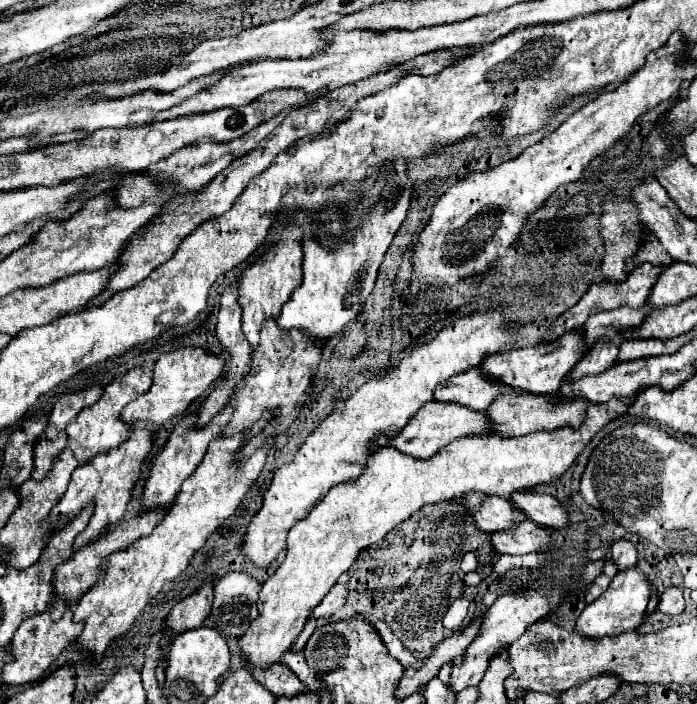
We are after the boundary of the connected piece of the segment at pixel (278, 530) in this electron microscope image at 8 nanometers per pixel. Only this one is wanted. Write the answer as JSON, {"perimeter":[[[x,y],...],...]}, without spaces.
{"perimeter":[[[499,313],[457,319],[453,325],[441,329],[431,343],[417,347],[387,375],[375,377],[359,387],[343,407],[335,409],[315,427],[297,451],[295,459],[273,475],[273,481],[263,495],[263,507],[245,527],[241,547],[243,555],[255,567],[267,567],[273,563],[277,555],[287,549],[287,533],[291,525],[307,517],[315,503],[321,501],[333,485],[355,481],[355,477],[365,471],[367,461],[373,455],[371,439],[375,435],[383,431],[383,435],[395,437],[395,433],[409,423],[417,409],[433,399],[433,391],[439,383],[445,383],[449,377],[479,365],[483,355],[497,353],[499,349],[513,345],[513,337],[505,333],[505,325],[507,321]]]}

